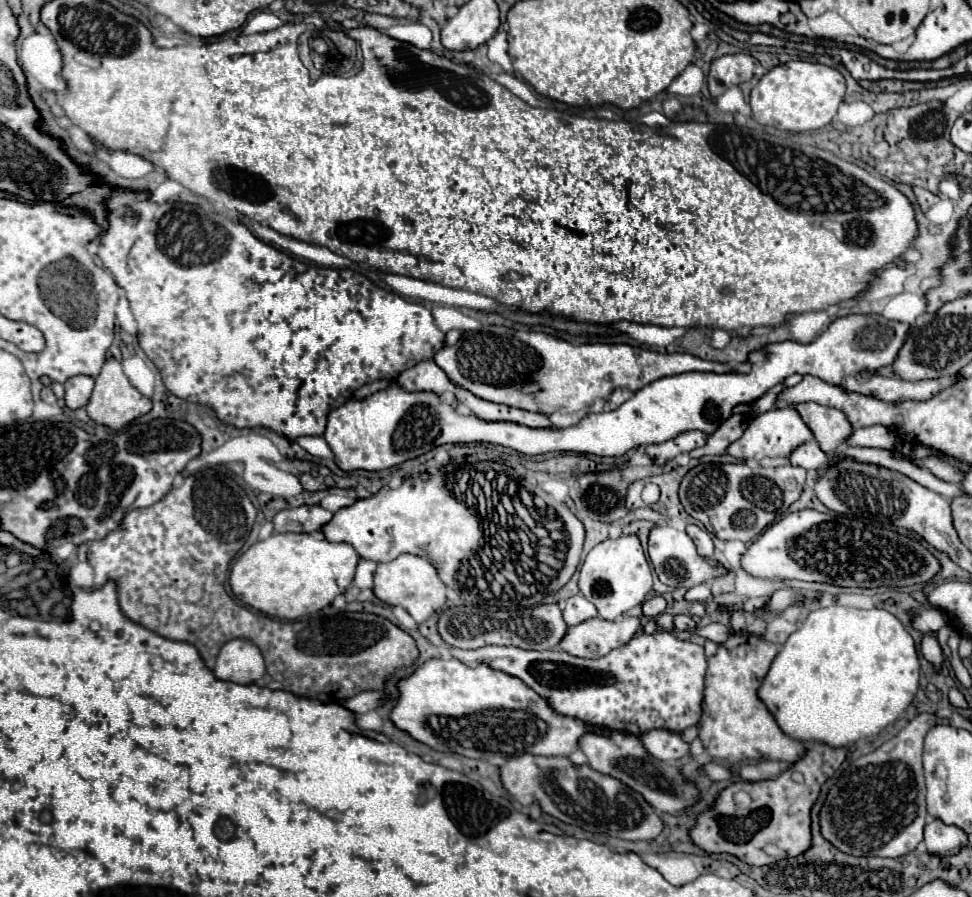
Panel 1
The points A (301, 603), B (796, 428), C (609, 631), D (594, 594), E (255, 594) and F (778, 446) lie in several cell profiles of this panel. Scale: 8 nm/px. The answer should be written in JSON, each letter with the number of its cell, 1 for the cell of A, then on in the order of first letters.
{"A":1,"B":2,"C":3,"D":4,"E":1,"F":2}

